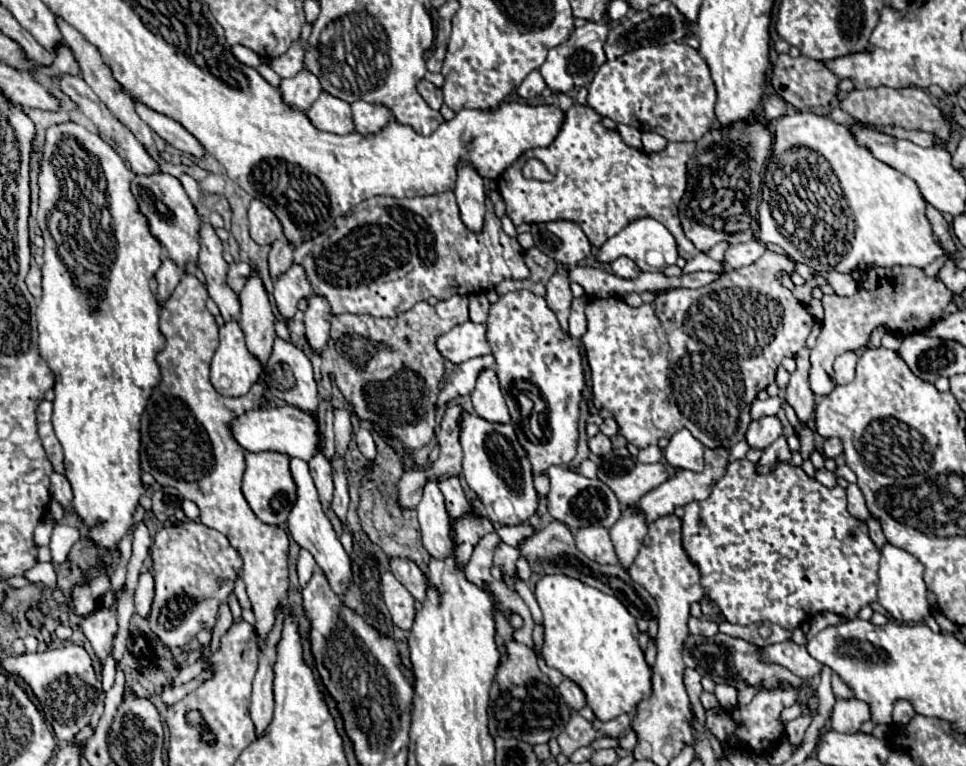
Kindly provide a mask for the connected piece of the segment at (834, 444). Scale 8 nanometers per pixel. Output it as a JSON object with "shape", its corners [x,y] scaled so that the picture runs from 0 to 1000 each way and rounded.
{"shape":[[[856,572],[852,580],[852,590],[856,598],[866,598],[873,593],[873,577],[869,572]]]}

